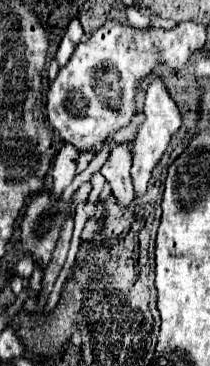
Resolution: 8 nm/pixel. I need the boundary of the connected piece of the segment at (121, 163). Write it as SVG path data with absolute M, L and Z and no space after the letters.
M123 144L123 146L115 146L109 160L105 162L105 166L99 170L105 180L109 182L113 196L117 200L117 206L121 210L127 210L131 206L131 202L135 200L133 194L133 182L131 182L131 146Z

